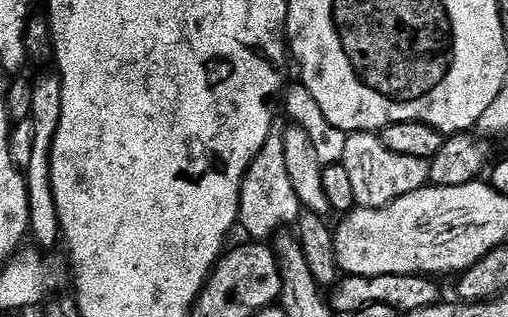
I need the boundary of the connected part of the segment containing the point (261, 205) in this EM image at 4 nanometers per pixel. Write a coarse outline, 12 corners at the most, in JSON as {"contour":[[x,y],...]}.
{"contour":[[287,120],[240,189],[238,223],[254,241],[297,224],[299,203],[284,161]]}

